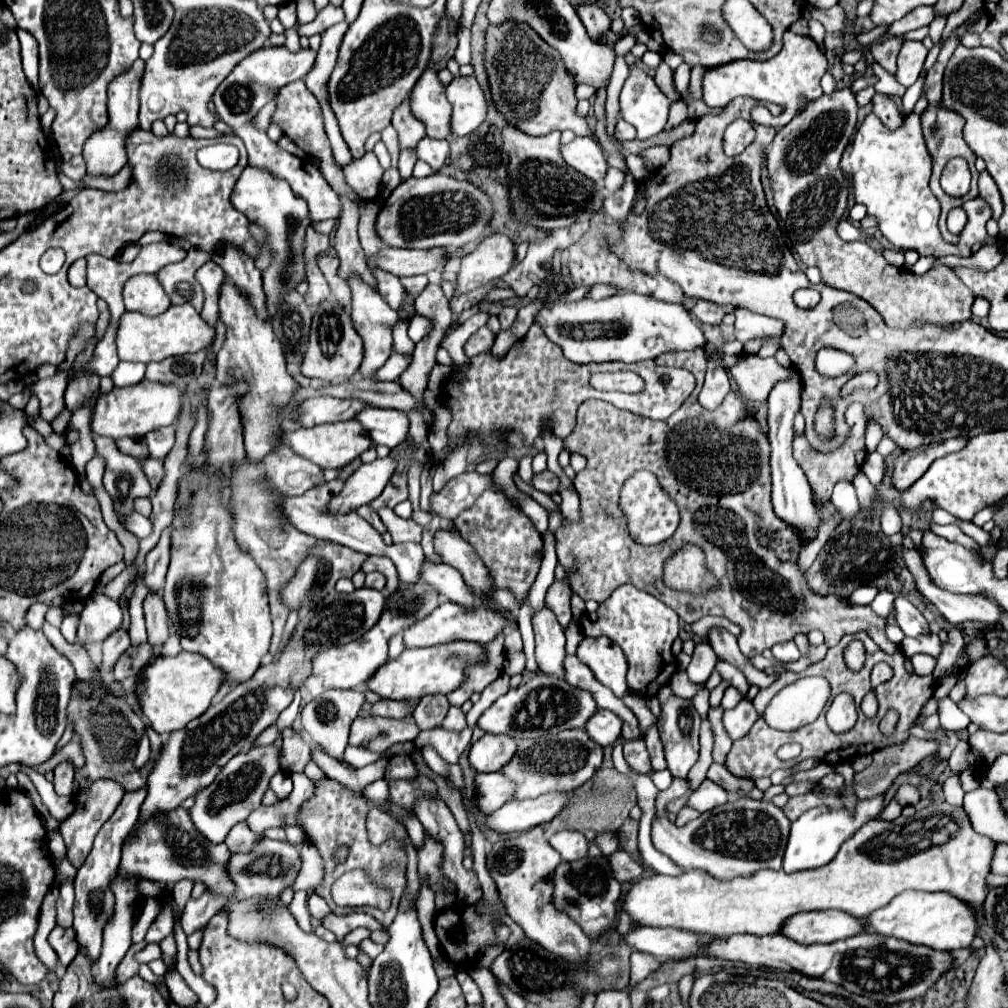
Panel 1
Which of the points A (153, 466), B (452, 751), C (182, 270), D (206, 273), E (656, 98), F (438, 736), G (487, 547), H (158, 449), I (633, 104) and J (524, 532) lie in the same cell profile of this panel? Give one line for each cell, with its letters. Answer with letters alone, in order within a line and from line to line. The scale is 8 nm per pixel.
A
B F
C
D
E I
G J
H

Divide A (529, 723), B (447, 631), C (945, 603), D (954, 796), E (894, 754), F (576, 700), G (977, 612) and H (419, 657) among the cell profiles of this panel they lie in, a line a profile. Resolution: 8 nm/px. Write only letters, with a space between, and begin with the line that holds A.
A F
B
C G
D
E
H

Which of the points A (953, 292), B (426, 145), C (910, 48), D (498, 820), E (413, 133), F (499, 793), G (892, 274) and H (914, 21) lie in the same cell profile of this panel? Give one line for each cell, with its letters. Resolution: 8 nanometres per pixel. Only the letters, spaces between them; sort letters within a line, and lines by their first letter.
A G
B
C
D
E
F
H

